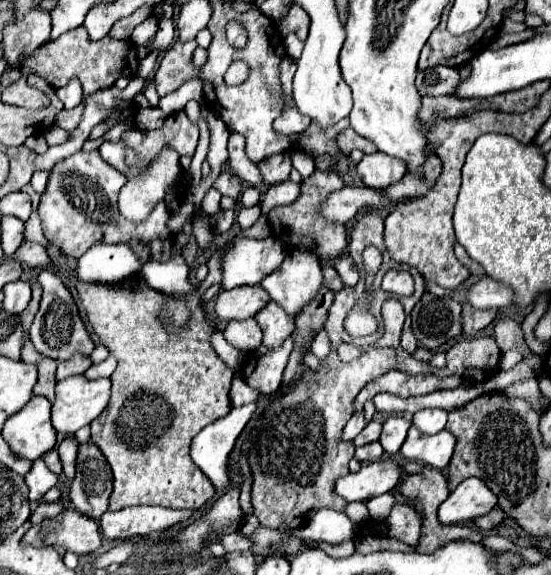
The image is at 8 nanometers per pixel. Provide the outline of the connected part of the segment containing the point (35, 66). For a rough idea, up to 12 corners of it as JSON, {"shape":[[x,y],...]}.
{"shape":[[86,29],[48,41],[22,65],[54,87],[80,79],[82,102],[56,115],[72,131],[86,97],[134,77],[130,39],[88,39]]}

